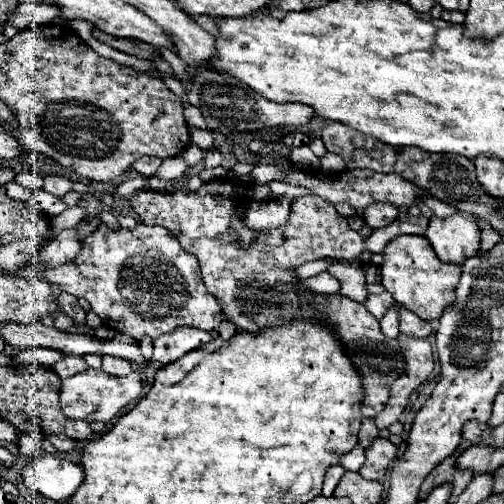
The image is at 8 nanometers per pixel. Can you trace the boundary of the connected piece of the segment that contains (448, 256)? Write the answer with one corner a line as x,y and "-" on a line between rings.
454,214
454,216
448,216
448,218
436,218
434,216
428,222
424,236
430,240
436,256
442,262
450,262
450,264
462,264
466,258
476,256
476,252
480,248
480,230
478,230
474,218
466,216
466,214

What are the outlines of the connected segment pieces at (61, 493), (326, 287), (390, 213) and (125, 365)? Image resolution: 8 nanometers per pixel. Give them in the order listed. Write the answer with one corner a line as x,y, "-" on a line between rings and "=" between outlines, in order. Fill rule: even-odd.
42,454
36,462
22,468
22,480
30,494
42,494
54,502
62,502
78,490
84,472
82,466
60,456
=
322,272
318,276
308,278
306,286
314,288
314,292
322,292
322,294
336,294
340,290
340,282
328,272
=
370,204
364,208
364,224
368,224
372,230
388,226
396,218
398,208
394,208
392,204
=
102,356
102,370
110,376
128,376
132,372
132,364
122,358

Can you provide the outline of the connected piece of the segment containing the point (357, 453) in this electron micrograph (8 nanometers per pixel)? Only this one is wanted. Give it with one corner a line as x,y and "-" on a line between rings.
354,446
346,456
342,456
340,464
342,464
346,470
358,472
358,468
364,464
364,448
362,448
362,446

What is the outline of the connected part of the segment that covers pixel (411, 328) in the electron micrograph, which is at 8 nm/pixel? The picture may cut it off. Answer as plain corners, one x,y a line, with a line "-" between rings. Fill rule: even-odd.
400,308
398,316
400,316
400,332
402,334
414,336
414,338
428,338
432,334
430,322
424,322
422,318
418,318
412,312
408,312
406,308

